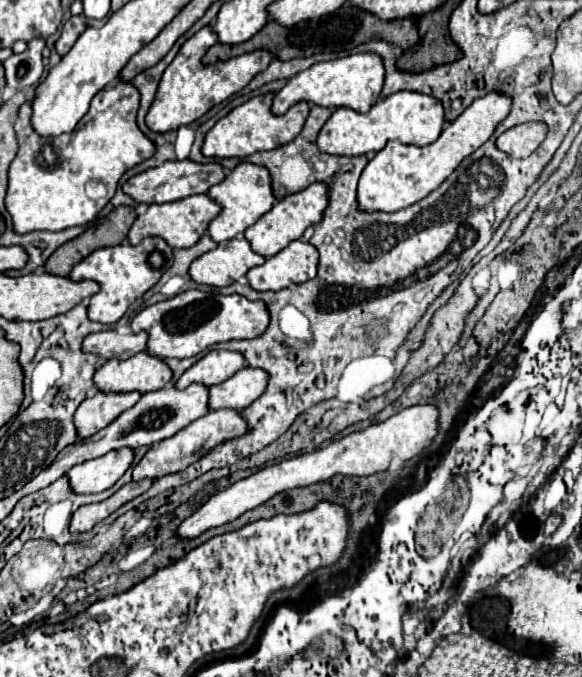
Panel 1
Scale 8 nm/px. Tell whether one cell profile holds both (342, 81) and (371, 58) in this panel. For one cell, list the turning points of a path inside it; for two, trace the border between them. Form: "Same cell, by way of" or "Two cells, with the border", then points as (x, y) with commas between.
Same cell, by way of (346, 76)

